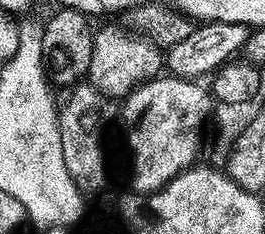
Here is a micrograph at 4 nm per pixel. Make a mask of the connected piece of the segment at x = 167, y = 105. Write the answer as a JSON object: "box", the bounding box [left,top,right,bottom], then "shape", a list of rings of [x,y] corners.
{"box":[121,77,211,192],"shape":[[[156,77],[142,82],[124,96],[121,123],[125,126],[125,143],[129,146],[129,183],[134,192],[159,191],[198,162],[201,126],[211,115],[211,95],[201,85],[176,77]]]}

